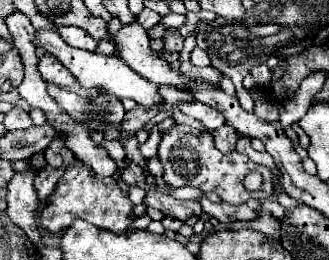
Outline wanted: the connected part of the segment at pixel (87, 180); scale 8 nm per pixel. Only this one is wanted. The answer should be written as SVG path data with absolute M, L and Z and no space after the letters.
M75 162L59 178L55 192L49 196L45 208L39 212L39 226L51 234L57 234L57 232L67 230L75 218L87 220L113 234L123 234L127 228L131 228L135 216L133 216L133 204L129 196L117 186L113 178L95 180L89 168L83 168L83 164Z

